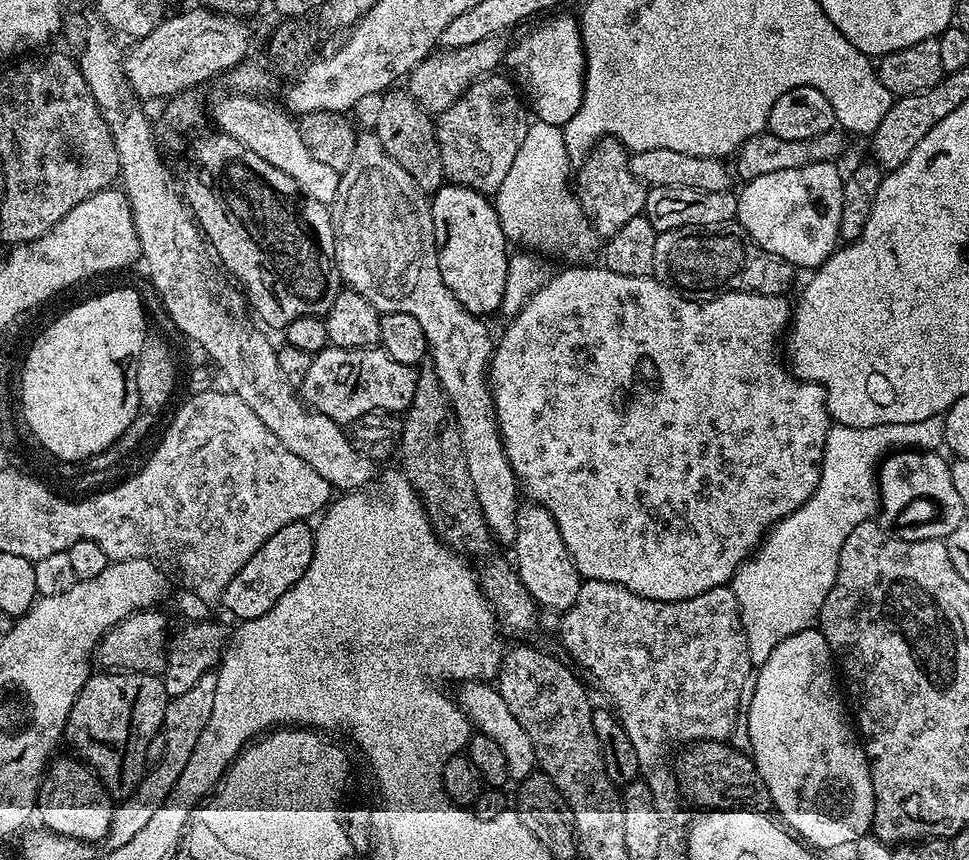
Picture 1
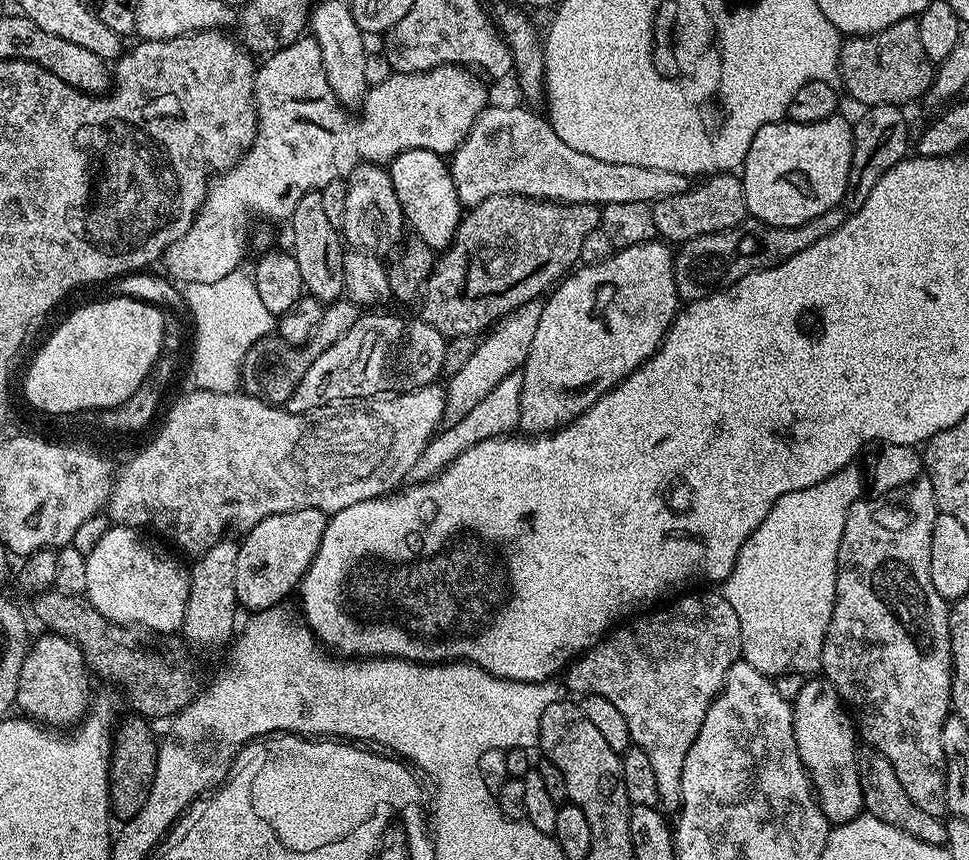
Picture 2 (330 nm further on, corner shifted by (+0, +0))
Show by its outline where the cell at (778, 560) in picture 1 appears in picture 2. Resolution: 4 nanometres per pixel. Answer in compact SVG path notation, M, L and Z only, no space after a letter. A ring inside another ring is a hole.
M849 466L838 470L830 478L826 478L822 482L818 482L814 486L806 486L806 490L794 490L782 494L782 498L778 498L778 502L774 502L774 506L770 510L770 514L766 514L766 518L762 518L762 522L754 530L754 534L750 534L746 538L746 542L742 546L742 550L738 550L738 558L732 567L732 573L722 584L722 595L726 598L726 602L730 602L730 606L734 606L734 614L738 614L738 626L742 626L742 660L743 663L754 666L754 670L758 670L764 676L779 678L783 672L808 672L804 674L816 674L821 671L820 663L822 662L822 642L826 630L830 626L830 618L834 610L834 602L836 601L836 571L838 570L838 546L842 542L842 530L846 526L846 514L850 510L850 506L854 506L854 502L861 499L860 492L866 488L866 476L856 469L856 466Z

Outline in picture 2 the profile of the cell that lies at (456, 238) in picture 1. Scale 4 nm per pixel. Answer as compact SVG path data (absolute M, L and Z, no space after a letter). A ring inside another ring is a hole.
M406 150L390 161L390 171L407 227L433 250L447 248L456 237L462 219L462 205L445 157L430 150Z

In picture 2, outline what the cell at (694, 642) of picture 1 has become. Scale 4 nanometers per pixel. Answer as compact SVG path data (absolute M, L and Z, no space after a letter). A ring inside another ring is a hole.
M704 591L708 592L700 592L697 596L677 595L671 602L660 606L665 608L657 607L652 610L657 612L649 611L621 623L597 640L587 652L577 656L566 669L566 688L569 693L580 692L607 698L624 715L626 726L630 726L633 745L641 748L646 758L650 758L650 766L658 781L660 804L671 810L680 806L682 766L686 766L686 754L690 752L690 746L698 736L710 706L724 689L728 672L742 656L742 626L738 626L738 614L734 614L734 606L730 606L730 602L726 602L719 591Z

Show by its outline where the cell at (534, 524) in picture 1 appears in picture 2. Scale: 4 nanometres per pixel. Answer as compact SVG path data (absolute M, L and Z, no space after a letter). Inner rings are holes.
M659 239L649 240L646 244L635 244L629 248L621 248L613 251L612 257L606 262L585 264L577 267L575 271L565 275L563 279L551 289L550 295L543 301L541 317L538 318L533 342L530 344L529 354L522 367L524 377L522 378L522 406L520 407L520 423L518 425L521 433L547 434L564 427L564 425L570 423L571 420L577 420L590 406L594 406L594 402L598 402L598 398L602 398L602 394L606 394L615 384L626 379L635 368L639 368L640 365L644 364L655 354L657 348L660 347L660 343L664 340L664 335L668 332L668 327L671 326L672 321L675 320L676 313L682 304L680 297L676 294L676 287L674 286L673 259L673 249L669 247L667 243L661 242Z

